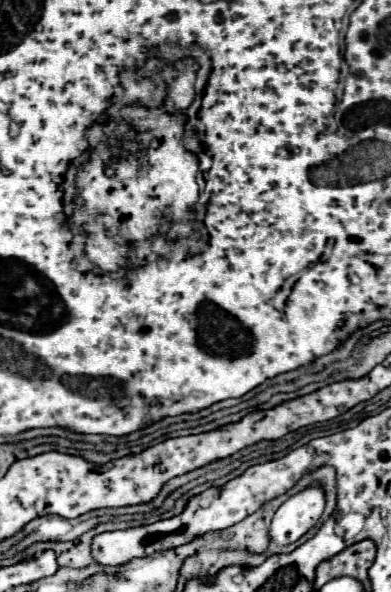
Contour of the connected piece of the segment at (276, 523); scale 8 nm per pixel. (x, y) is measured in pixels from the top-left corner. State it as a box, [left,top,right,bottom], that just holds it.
[270,484,326,544]

